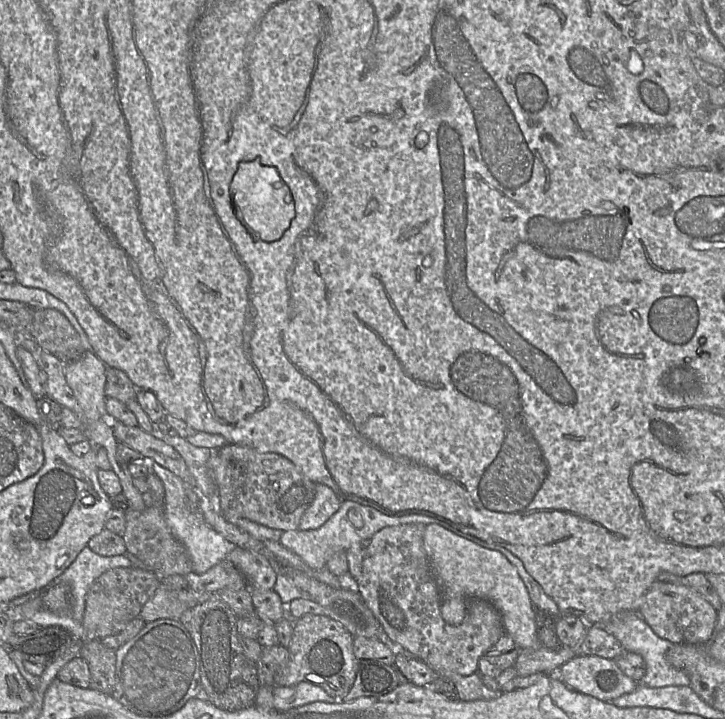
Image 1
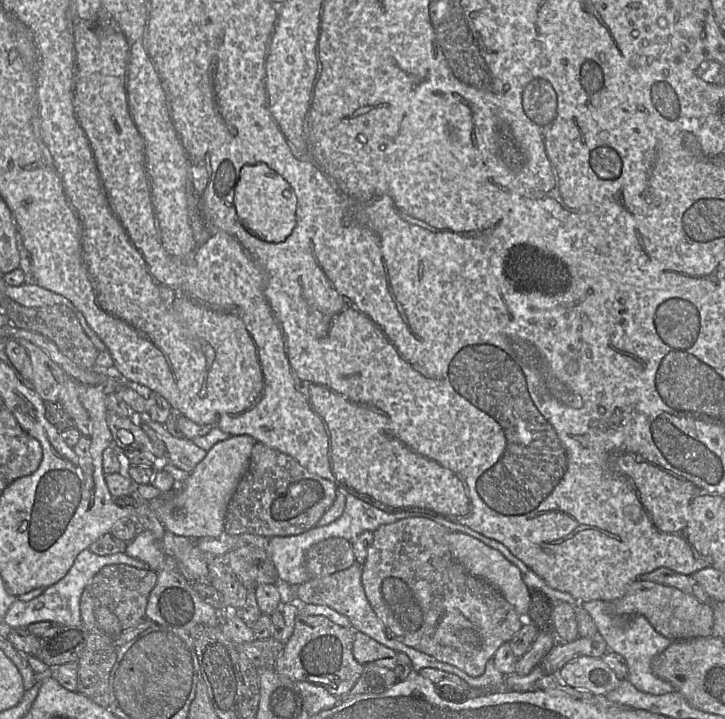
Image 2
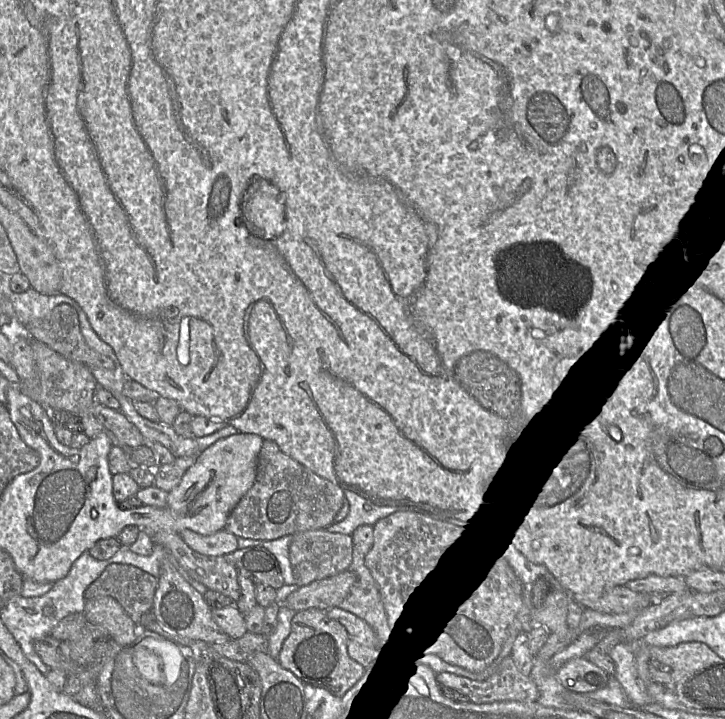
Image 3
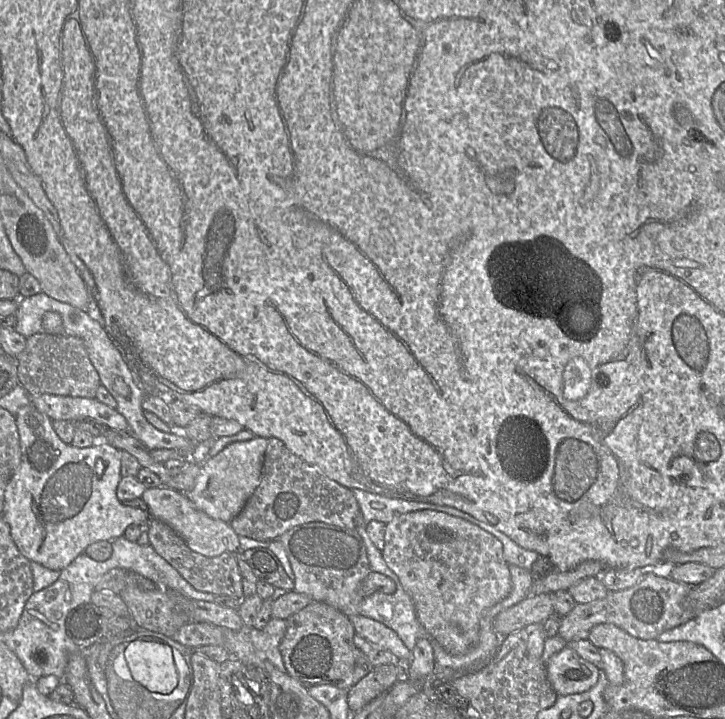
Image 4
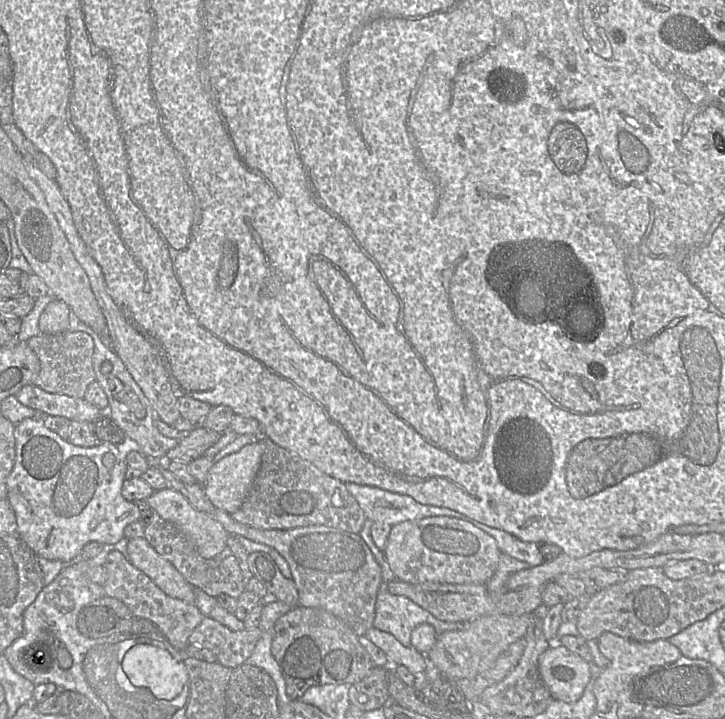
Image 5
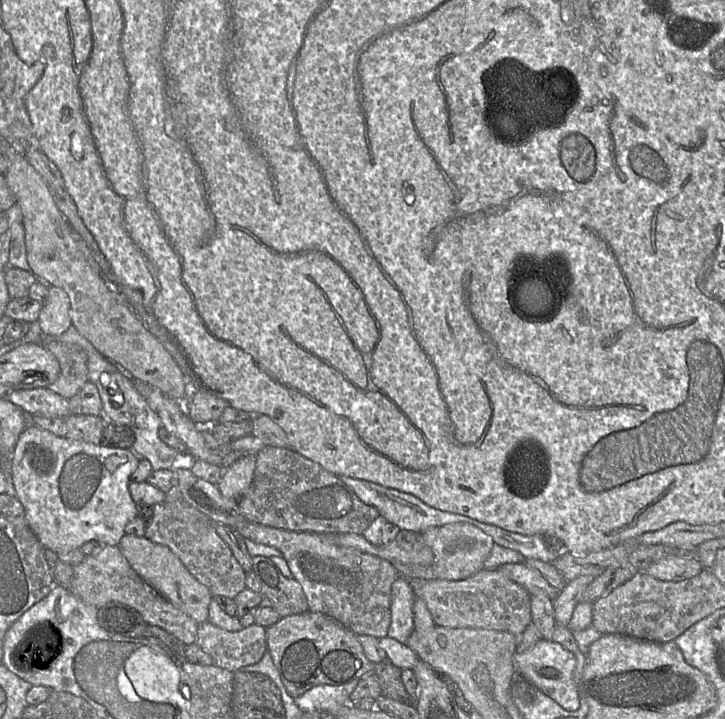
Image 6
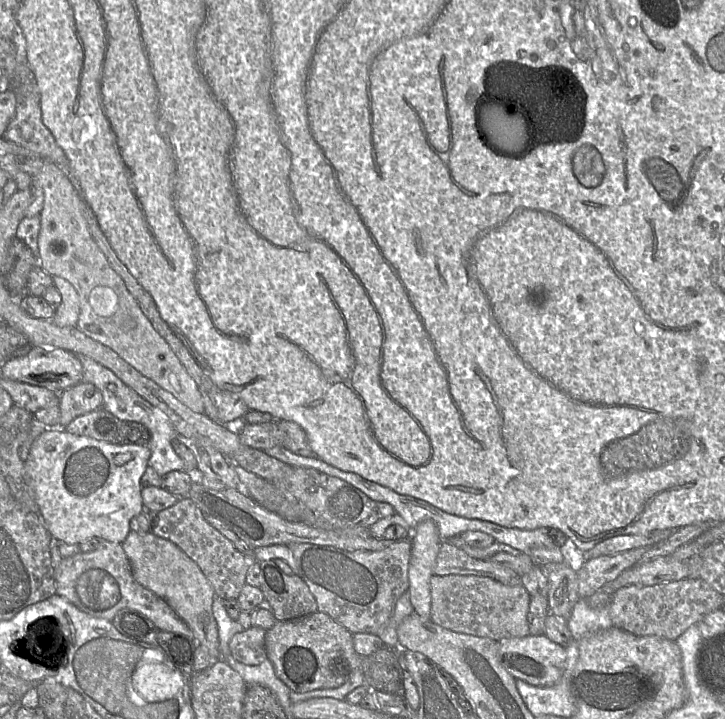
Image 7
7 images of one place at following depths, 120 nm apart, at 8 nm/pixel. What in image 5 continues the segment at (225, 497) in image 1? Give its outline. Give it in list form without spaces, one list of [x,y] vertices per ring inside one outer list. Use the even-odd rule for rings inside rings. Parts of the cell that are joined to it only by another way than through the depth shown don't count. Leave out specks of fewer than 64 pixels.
[[[260,437],[258,441],[262,445],[261,466],[242,506],[231,514],[236,522],[262,530],[322,525],[360,533],[366,516],[343,482],[268,437]]]

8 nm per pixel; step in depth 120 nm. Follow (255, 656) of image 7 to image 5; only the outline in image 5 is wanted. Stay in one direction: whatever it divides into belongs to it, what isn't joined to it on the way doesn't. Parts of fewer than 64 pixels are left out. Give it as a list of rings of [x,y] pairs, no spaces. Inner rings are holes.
[[[205,617],[189,636],[188,643],[212,651],[219,664],[234,669],[246,663],[262,633],[260,627],[232,631],[216,620]]]

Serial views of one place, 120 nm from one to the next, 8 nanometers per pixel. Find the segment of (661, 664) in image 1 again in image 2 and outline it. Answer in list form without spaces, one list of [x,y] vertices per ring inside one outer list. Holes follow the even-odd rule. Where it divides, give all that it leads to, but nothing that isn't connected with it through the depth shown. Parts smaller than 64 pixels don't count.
[[[602,600],[588,601],[579,605],[590,615],[598,633],[604,638],[608,651],[615,652],[624,657],[628,665],[627,680],[638,690],[652,694],[662,695],[675,691],[667,681],[656,677],[651,671],[651,660],[662,653],[673,642],[659,634],[649,621],[642,615],[624,616],[613,613],[613,602]]]

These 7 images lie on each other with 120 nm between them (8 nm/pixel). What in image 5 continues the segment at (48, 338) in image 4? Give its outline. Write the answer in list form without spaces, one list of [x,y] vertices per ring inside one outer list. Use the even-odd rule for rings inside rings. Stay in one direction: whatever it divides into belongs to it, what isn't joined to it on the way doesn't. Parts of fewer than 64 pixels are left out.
[[[65,332],[30,338],[26,344],[37,355],[40,361],[40,372],[33,385],[49,393],[67,395],[73,398],[84,398],[88,386],[96,381],[92,357],[94,342],[85,332]]]

